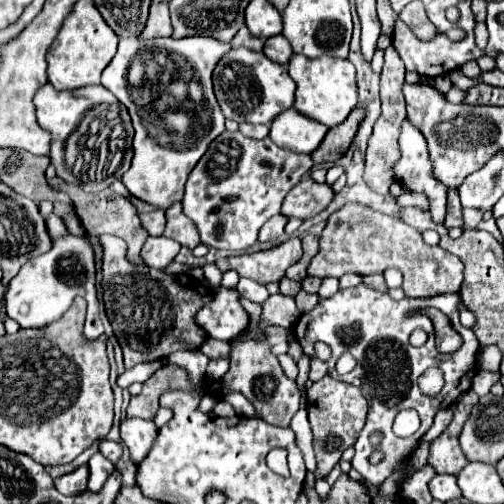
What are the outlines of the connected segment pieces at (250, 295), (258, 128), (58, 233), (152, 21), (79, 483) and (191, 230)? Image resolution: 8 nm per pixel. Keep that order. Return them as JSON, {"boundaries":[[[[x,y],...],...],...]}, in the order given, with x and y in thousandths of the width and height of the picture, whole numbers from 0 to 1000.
{"boundaries":[[[[478,550],[468,573],[480,589],[506,601],[524,601],[536,587],[526,567],[494,552]]],[[[476,244],[476,260],[488,272],[504,272],[504,276],[524,276],[532,268],[532,252],[528,248],[496,248],[496,244]]],[[[107,423],[91,435],[91,442],[95,442],[95,462],[99,462],[103,470],[119,474],[119,470],[131,470],[131,466],[135,466],[135,454],[131,454],[127,438],[123,438],[123,435],[115,435]]],[[[302,6],[298,30],[294,30],[294,50],[286,54],[278,77],[337,73],[337,69],[341,69],[341,50],[337,50],[337,30],[333,30],[333,10],[329,6]]],[[[163,923],[155,927],[151,935],[143,938],[131,938],[115,950],[107,950],[111,958],[111,970],[123,978],[123,982],[155,982],[163,974],[171,974],[171,958],[175,958],[175,923]]],[[[345,403],[341,411],[329,415],[329,458],[325,470],[353,478],[357,486],[385,494],[389,486],[397,486],[393,474],[393,454],[385,450],[385,442],[377,442],[377,435],[369,435],[365,419],[361,419],[361,403]]]]}

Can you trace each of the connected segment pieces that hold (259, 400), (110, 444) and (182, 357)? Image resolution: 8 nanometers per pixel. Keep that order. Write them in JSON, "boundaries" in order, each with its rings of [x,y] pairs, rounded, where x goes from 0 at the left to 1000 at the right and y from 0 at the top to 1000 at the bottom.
{"boundaries":[[[[534,647],[528,659],[532,671],[544,667],[546,681],[536,677],[538,673],[532,673],[528,681],[512,681],[500,673],[456,681],[460,716],[456,716],[452,740],[433,756],[433,780],[437,780],[437,788],[444,788],[452,780],[480,780],[508,808],[508,815],[516,819],[516,827],[528,839],[552,843],[552,847],[571,847],[575,831],[583,827],[583,819],[591,815],[591,804],[595,804],[595,772],[591,772],[587,756],[579,756],[563,744],[548,704],[536,700],[536,685],[569,679],[571,653]]],[[[202,871],[202,875],[198,875],[198,899],[202,899],[210,911],[218,911],[222,919],[230,919],[230,915],[242,907],[242,887],[238,887],[238,879],[230,879],[230,875]]],[[[353,696],[345,704],[333,704],[329,716],[365,728],[377,740],[377,752],[389,760],[405,748],[409,724],[413,724],[413,708],[401,704],[397,696]]]]}

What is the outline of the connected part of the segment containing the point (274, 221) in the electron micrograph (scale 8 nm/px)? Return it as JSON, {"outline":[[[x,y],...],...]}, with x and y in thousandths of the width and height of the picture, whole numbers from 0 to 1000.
{"outline":[[[544,427],[536,438],[524,442],[524,450],[516,454],[512,474],[516,474],[516,478],[532,478],[532,474],[548,474],[548,470],[556,470],[556,466],[563,462],[567,442],[571,442],[567,431],[560,431],[560,427]]]}

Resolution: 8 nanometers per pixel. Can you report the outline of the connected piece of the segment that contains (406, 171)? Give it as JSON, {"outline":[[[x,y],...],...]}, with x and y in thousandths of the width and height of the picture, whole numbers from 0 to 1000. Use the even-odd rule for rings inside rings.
{"outline":[[[802,236],[798,252],[794,252],[794,315],[782,323],[782,351],[786,351],[790,363],[810,371],[817,383],[841,383],[853,399],[853,419],[857,419],[861,442],[869,442],[869,446],[881,442],[881,431],[885,431],[885,371],[877,363],[869,363],[869,355],[861,355],[861,331],[853,323],[845,276],[841,276],[837,260],[829,260],[829,252],[821,252],[813,244],[813,236]]]}

